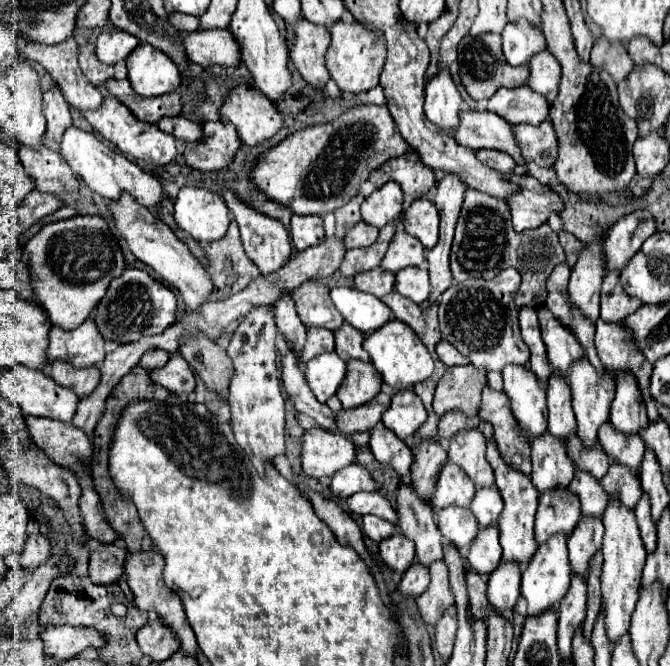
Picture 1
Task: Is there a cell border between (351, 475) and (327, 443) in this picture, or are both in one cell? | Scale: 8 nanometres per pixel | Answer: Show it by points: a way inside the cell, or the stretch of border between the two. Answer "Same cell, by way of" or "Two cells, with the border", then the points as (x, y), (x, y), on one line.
Two cells, with the border (329, 479), (332, 476), (334, 476), (336, 472), (339, 472), (342, 468), (346, 468), (346, 466), (353, 464)

